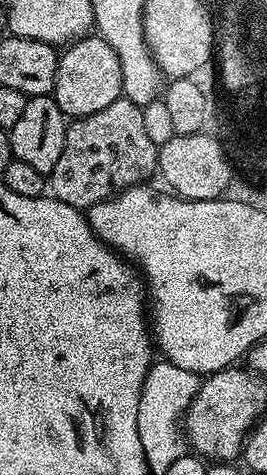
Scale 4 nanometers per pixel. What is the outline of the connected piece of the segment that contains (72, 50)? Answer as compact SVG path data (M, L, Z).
M87 36L69 43L58 55L52 96L60 112L70 120L92 116L92 112L100 112L100 108L108 108L108 104L123 97L120 56L112 52L112 44L100 36Z

